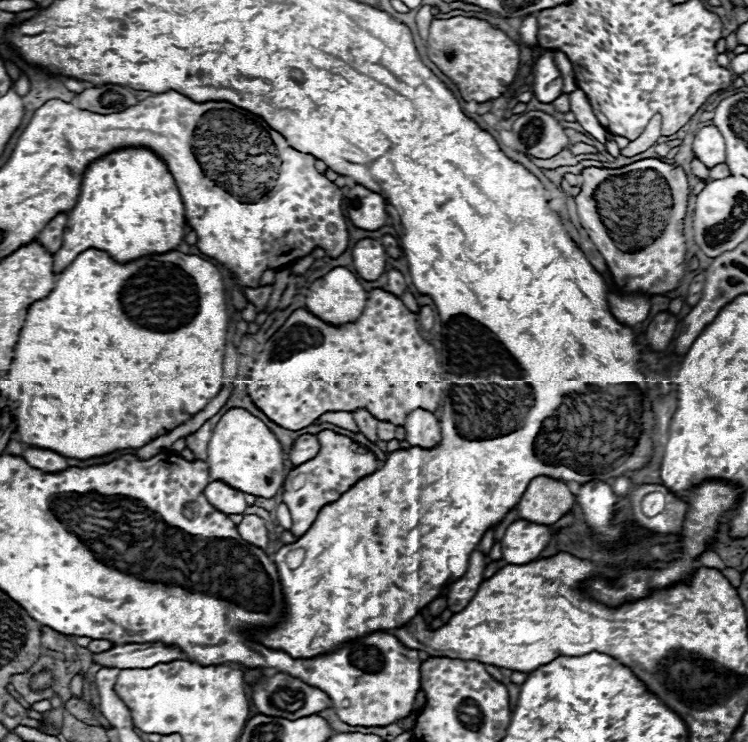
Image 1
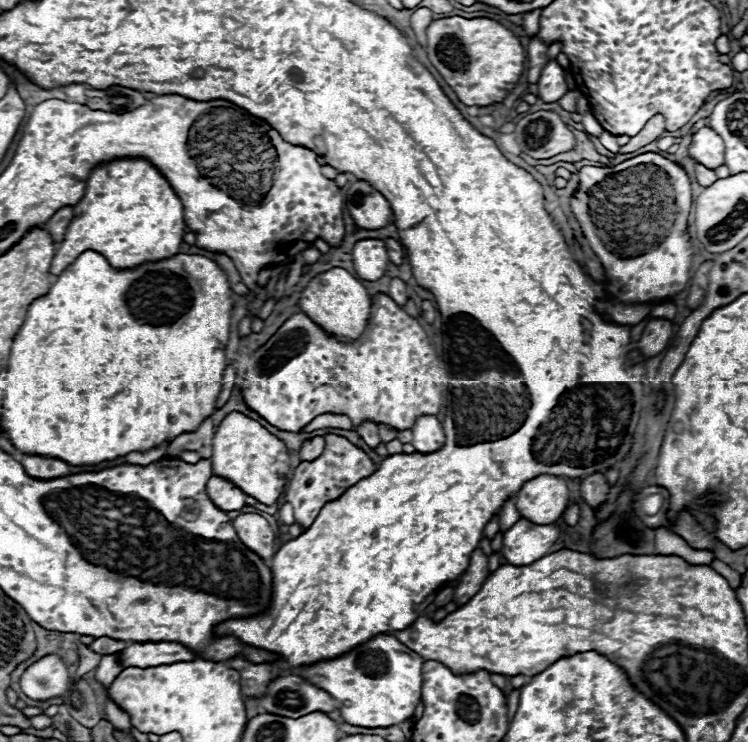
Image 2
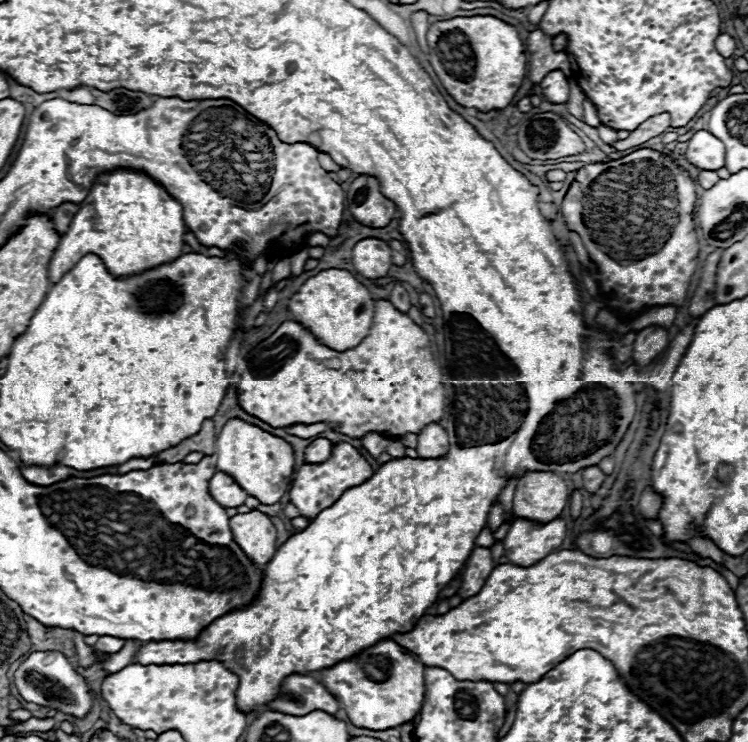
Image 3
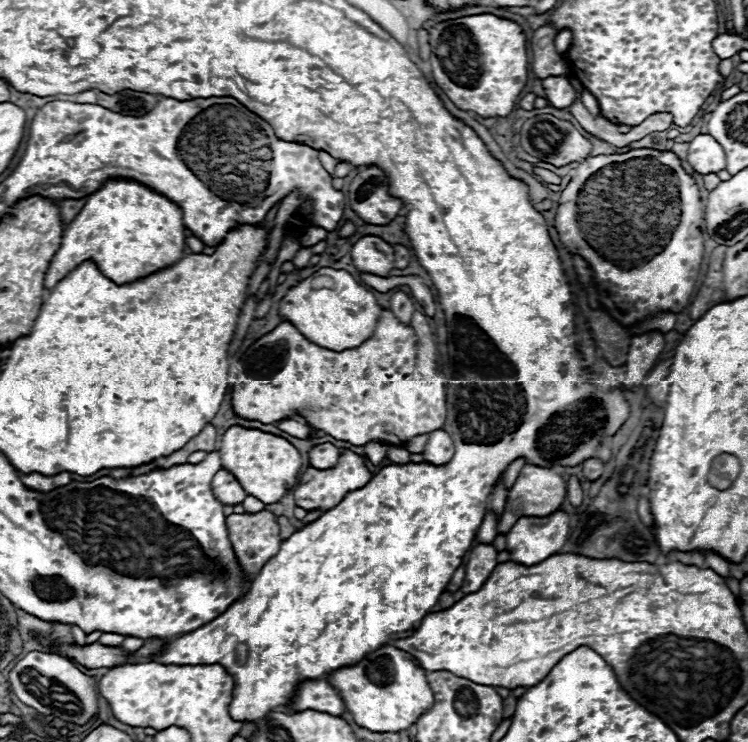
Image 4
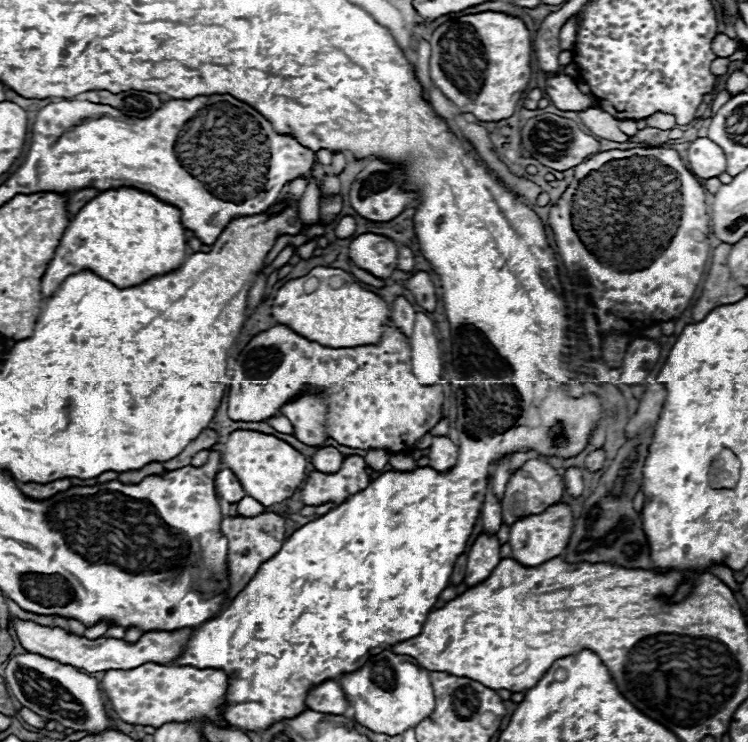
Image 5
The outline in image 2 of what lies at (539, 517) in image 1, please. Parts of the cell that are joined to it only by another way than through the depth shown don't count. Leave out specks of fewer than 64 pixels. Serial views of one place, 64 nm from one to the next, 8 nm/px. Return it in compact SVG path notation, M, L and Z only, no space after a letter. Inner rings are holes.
M540 474L528 480L516 494L516 508L522 518L534 524L556 522L570 504L570 490L564 478Z

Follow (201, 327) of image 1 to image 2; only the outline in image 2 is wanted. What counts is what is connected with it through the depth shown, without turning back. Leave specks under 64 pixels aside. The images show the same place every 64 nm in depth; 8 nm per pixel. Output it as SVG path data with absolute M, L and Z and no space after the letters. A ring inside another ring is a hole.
M94 250L82 252L56 278L50 292L30 304L26 320L14 338L10 360L8 360L6 394L4 394L4 406L2 406L4 434L24 454L54 456L68 464L80 466L80 464L98 464L104 460L114 460L130 452L142 452L162 444L164 440L174 440L176 436L184 432L194 432L202 424L202 420L206 420L214 412L214 402L222 390L222 376L226 370L224 350L228 344L230 312L232 312L232 288L228 284L226 272L216 262L204 256L176 254L164 260L144 262L136 268L116 270L110 266L110 262L102 254Z

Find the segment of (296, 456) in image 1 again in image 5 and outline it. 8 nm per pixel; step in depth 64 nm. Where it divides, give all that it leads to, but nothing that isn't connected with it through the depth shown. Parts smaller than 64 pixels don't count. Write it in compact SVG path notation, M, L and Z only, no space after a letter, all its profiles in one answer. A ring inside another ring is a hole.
M322 446L322 448L318 448L316 454L312 456L314 468L316 468L318 472L326 472L326 474L338 472L342 460L344 460L344 456L342 456L334 446Z

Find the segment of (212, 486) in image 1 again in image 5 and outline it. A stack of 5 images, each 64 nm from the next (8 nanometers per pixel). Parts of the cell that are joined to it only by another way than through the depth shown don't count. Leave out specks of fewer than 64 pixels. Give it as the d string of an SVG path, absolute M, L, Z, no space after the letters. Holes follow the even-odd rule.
M220 470L216 474L216 478L214 478L214 490L216 490L216 494L220 498L224 498L230 504L240 502L246 496L242 484L238 482L238 478L230 470Z

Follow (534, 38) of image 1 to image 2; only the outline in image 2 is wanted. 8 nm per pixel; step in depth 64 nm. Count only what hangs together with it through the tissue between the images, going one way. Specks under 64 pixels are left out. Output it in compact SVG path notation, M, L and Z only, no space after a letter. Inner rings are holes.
M532 10L532 12L524 14L522 28L524 28L524 32L526 32L528 38L536 36L536 32L538 32L538 18L540 18L540 10Z

